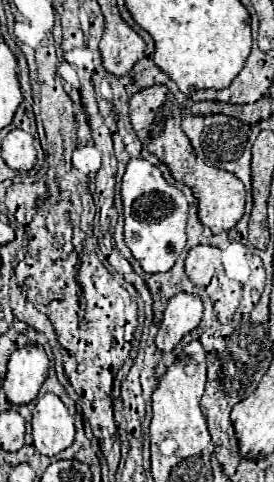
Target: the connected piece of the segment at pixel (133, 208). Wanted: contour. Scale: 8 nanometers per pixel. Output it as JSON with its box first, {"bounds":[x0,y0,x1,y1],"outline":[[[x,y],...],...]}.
{"bounds":[121,160,187,274],"outline":[[[129,160],[123,182],[121,182],[121,200],[123,200],[123,238],[133,258],[141,264],[143,272],[161,274],[171,270],[175,260],[185,248],[187,236],[187,200],[171,184],[165,182],[159,168],[147,160]]]}

